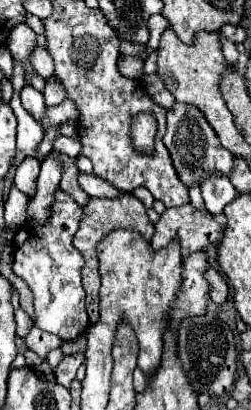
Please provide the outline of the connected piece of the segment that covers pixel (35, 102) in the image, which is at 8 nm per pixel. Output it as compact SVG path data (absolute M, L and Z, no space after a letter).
M24 86L20 90L20 100L22 100L22 106L34 116L34 120L40 120L46 112L46 104L42 100L42 92L34 90L32 86Z

